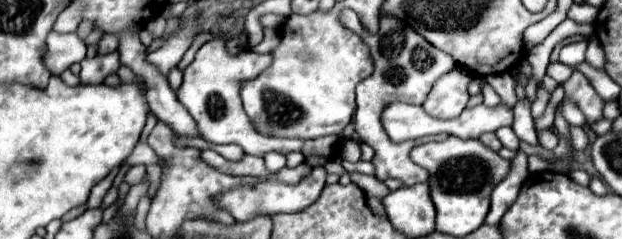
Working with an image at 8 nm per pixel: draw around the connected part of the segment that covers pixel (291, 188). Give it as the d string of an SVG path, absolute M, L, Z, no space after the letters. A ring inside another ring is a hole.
M314 167L312 173L296 185L286 185L286 183L278 183L278 181L268 181L264 185L260 183L260 185L256 185L256 189L248 187L248 185L240 185L238 189L232 189L218 199L224 205L224 209L228 209L234 215L236 221L248 221L258 213L268 213L268 215L272 215L272 213L292 213L292 211L306 209L308 205L312 205L320 197L320 193L324 189L326 175L328 173L326 173L324 167Z

